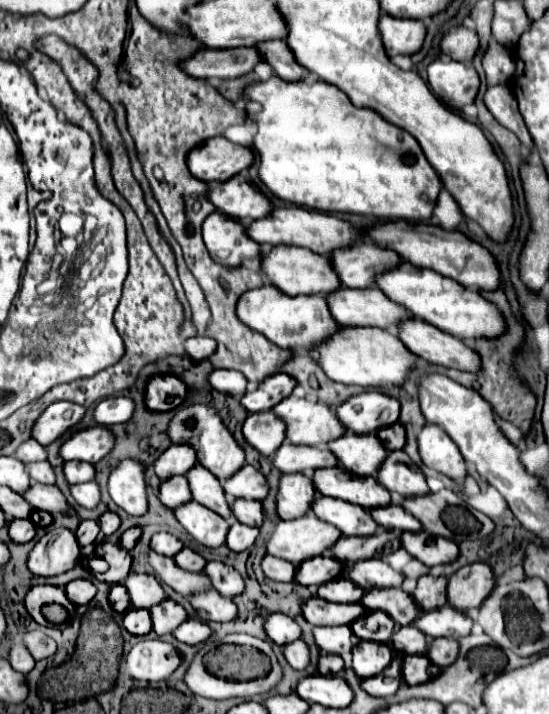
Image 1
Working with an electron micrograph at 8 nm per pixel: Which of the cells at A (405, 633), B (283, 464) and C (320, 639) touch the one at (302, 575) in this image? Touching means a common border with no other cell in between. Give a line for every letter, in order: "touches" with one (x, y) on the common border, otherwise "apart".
A: apart
B: apart
C: apart

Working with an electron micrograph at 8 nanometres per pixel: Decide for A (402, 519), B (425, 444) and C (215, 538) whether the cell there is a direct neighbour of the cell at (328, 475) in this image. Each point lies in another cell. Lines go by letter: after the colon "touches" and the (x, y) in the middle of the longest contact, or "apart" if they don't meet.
A: touches (379, 506)
B: apart
C: apart

